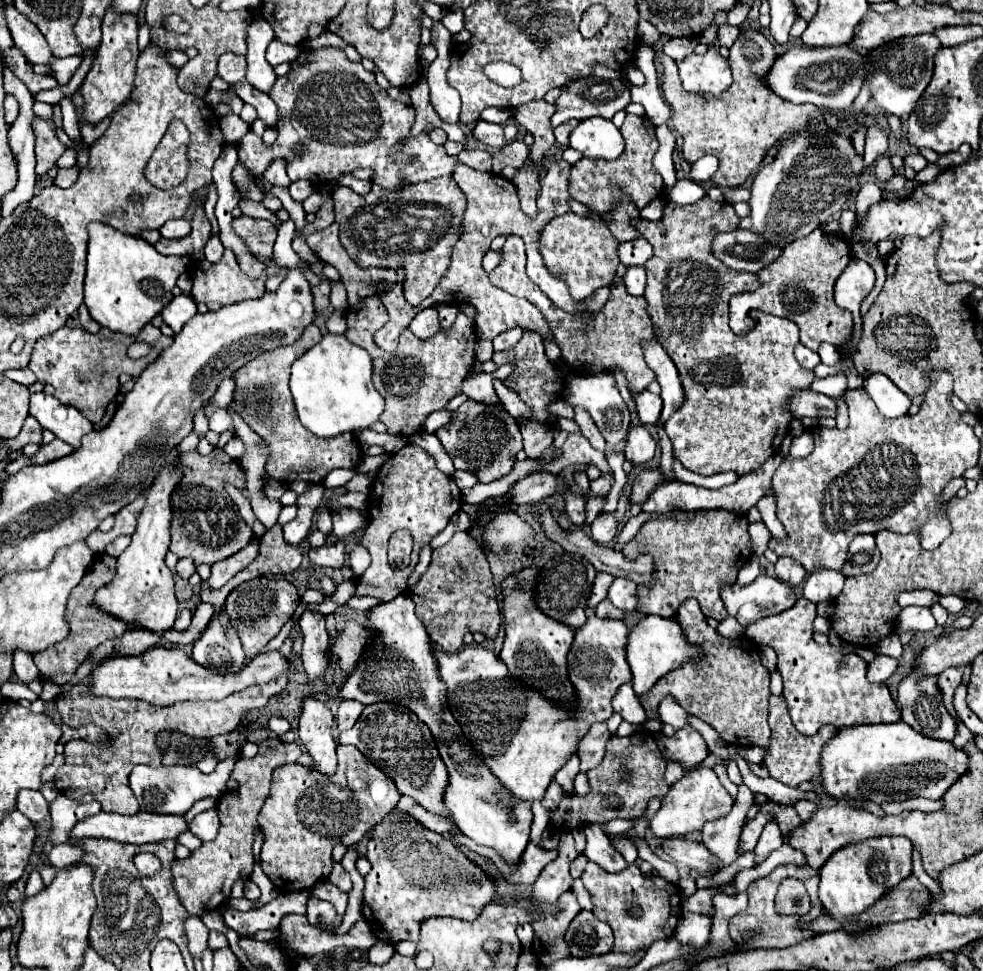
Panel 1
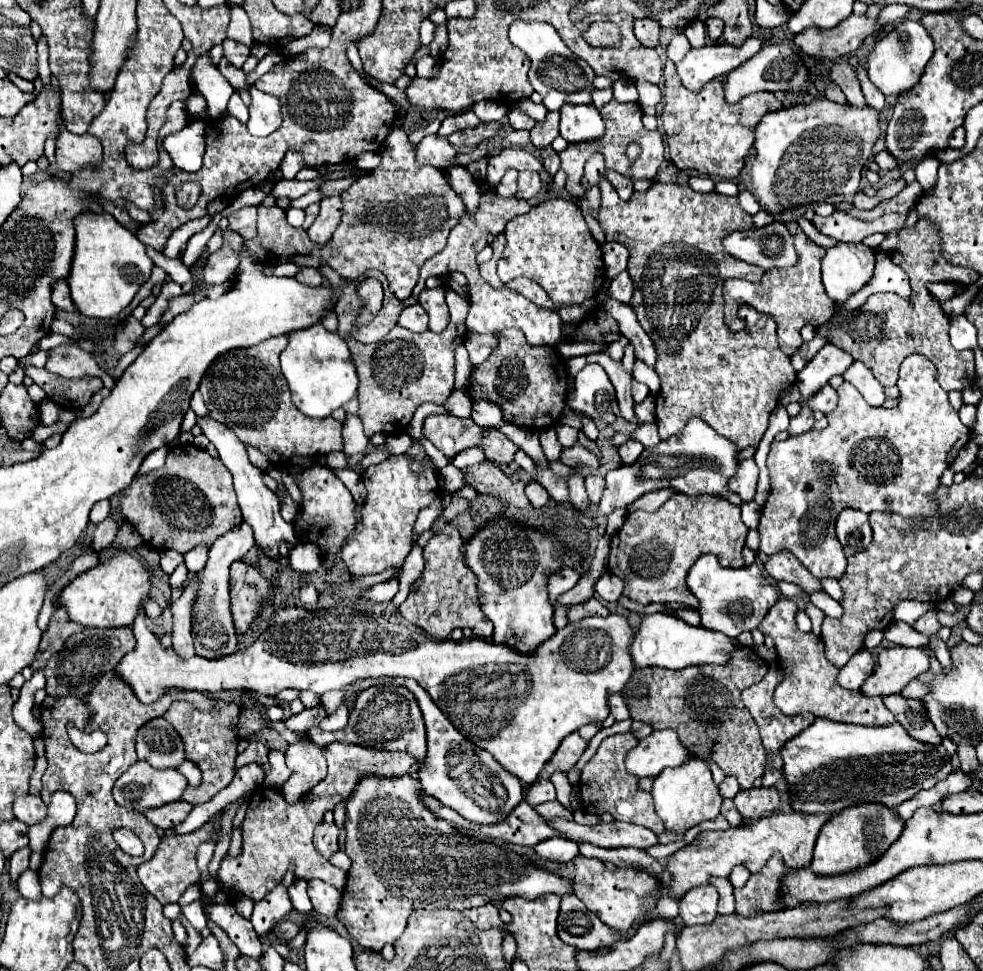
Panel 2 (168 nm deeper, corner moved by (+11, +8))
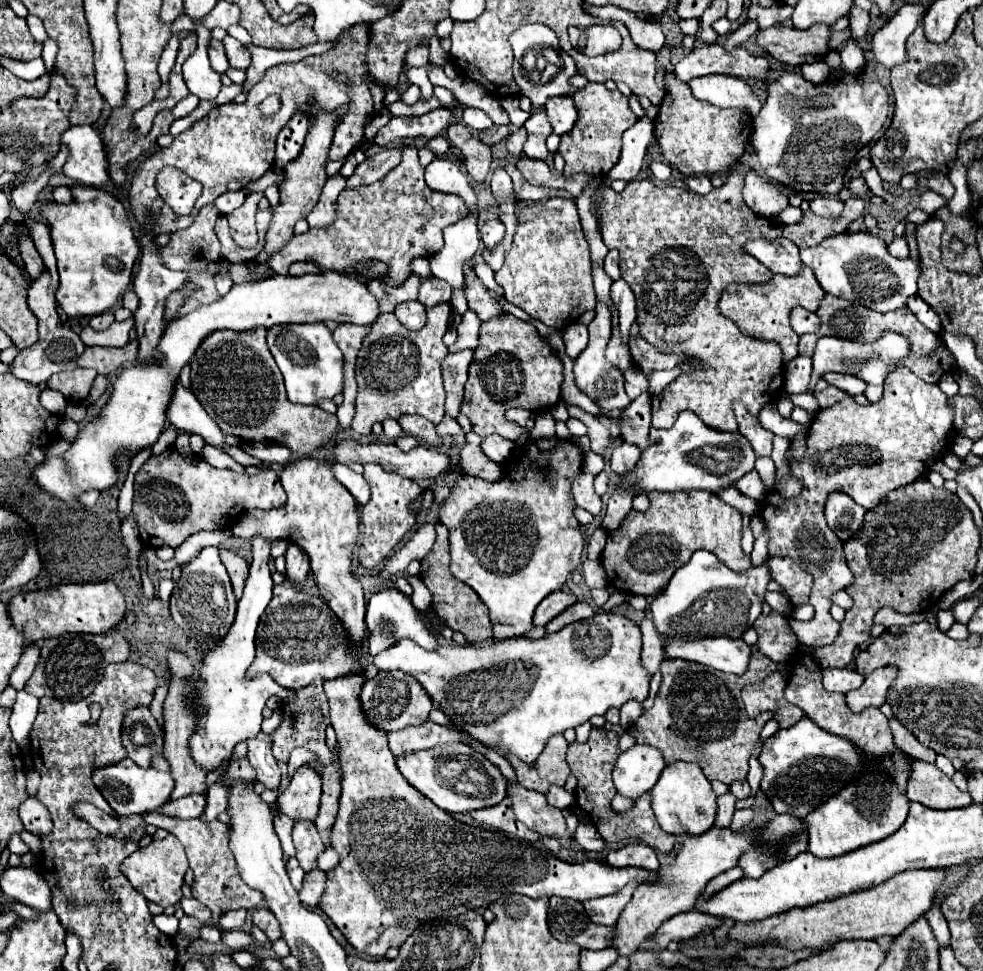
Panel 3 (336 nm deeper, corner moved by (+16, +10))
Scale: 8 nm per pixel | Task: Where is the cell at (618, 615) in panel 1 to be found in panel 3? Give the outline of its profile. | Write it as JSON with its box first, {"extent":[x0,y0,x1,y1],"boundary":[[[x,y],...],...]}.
{"extent":[546,602,596,632],"boundary":[[[576,602],[572,604],[570,608],[566,608],[564,612],[560,612],[556,618],[552,618],[548,624],[546,624],[546,632],[558,632],[560,628],[564,628],[566,624],[572,624],[572,622],[578,622],[578,620],[584,620],[584,618],[592,618],[596,612],[590,604],[586,602]]]}

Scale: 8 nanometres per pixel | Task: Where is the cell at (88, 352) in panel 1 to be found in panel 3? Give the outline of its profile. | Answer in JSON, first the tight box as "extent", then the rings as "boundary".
{"extent":[46,370,96,404],"boundary":[[[76,370],[76,372],[62,372],[62,374],[54,374],[52,378],[48,378],[46,386],[52,388],[52,390],[58,390],[64,394],[64,398],[70,402],[70,404],[78,404],[78,402],[84,402],[88,392],[90,392],[90,386],[96,378],[96,370]]]}

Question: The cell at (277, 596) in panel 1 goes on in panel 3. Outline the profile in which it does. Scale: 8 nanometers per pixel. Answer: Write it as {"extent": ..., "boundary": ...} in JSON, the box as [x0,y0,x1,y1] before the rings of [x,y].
{"extent":[222,550,248,600],"boundary":[[[222,550],[222,562],[230,574],[230,580],[232,580],[232,588],[234,588],[234,596],[236,600],[240,600],[242,596],[242,590],[244,590],[244,582],[248,578],[248,562],[244,558],[240,558],[236,552],[232,550]]]}

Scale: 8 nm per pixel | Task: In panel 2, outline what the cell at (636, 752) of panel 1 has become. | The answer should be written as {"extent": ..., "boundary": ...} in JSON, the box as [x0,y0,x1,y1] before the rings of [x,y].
{"extent":[581,732,665,834],"boundary":[[[631,732],[609,736],[599,744],[591,762],[587,762],[581,770],[581,804],[583,804],[583,808],[595,806],[597,816],[601,816],[603,812],[609,812],[609,814],[613,814],[615,820],[641,824],[641,826],[647,826],[649,830],[653,830],[655,834],[663,834],[665,826],[653,810],[651,794],[637,790],[637,778],[625,770],[625,756],[635,746],[637,746],[637,738]]]}

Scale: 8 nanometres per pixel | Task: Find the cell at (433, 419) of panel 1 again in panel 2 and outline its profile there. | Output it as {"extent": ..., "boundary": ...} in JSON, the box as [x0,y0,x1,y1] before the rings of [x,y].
{"extent":[445,390,471,418],"boundary":[[[455,390],[451,398],[445,402],[445,406],[451,410],[453,416],[459,416],[459,418],[471,416],[471,398],[465,390]]]}

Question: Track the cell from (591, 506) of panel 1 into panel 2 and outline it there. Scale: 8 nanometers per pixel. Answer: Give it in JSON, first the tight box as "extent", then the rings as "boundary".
{"extent":[585,476,605,506],"boundary":[[[587,476],[585,484],[587,484],[587,494],[589,494],[593,506],[597,506],[597,502],[601,500],[601,494],[605,490],[605,480],[601,476]]]}

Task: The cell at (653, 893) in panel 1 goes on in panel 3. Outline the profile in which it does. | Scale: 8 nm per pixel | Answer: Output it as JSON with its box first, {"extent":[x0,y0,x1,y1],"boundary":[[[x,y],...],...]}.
{"extent":[584,880,636,926],"boundary":[[[630,880],[620,892],[610,894],[610,896],[602,896],[602,898],[592,898],[592,900],[584,900],[584,910],[588,912],[590,920],[594,920],[596,924],[604,924],[604,926],[614,926],[624,910],[624,906],[628,904],[632,892],[636,890],[636,880]]]}

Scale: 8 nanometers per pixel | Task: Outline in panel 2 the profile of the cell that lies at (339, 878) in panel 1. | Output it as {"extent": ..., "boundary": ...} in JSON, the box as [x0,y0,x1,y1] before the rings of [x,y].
{"extent":[315,822,339,858],"boundary":[[[321,822],[315,830],[315,848],[319,850],[319,854],[323,858],[331,858],[333,852],[339,850],[337,846],[337,838],[339,838],[339,828],[335,824],[327,824],[327,822]]]}

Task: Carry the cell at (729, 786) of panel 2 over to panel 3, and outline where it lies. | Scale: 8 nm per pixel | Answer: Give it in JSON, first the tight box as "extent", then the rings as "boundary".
{"extent":[714,792,736,826],"boundary":[[[730,792],[718,796],[718,814],[716,814],[714,826],[730,826],[730,820],[734,814],[734,804],[736,804],[736,798]]]}

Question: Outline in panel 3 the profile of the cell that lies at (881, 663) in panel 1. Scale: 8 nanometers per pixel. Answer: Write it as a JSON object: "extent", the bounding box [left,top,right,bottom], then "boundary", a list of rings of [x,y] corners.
{"extent":[822,668,864,692],"boundary":[[[826,668],[822,670],[824,674],[824,688],[830,692],[850,692],[860,688],[860,684],[864,682],[864,676],[860,672],[856,672],[854,668]]]}

